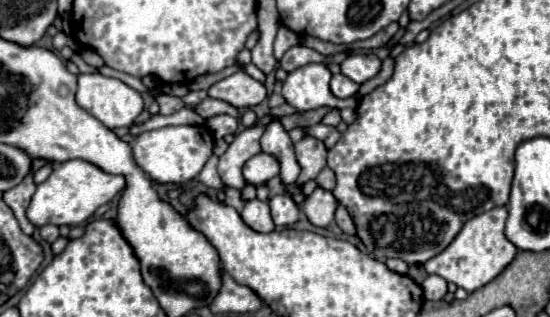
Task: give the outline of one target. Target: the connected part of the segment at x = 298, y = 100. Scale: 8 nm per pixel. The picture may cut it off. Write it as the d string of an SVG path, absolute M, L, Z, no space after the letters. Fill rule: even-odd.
M306 64L288 74L288 78L282 84L282 96L292 108L300 112L316 110L322 106L338 108L342 120L350 125L356 119L359 98L336 98L328 86L330 76L332 74L326 68L326 64Z

